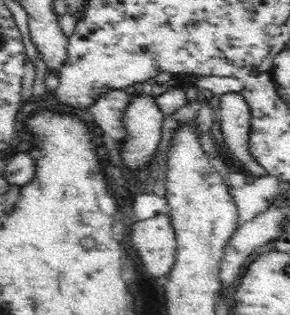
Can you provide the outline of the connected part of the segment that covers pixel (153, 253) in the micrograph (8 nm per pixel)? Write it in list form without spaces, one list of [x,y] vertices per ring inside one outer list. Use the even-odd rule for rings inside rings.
[[[165,214],[136,221],[131,225],[131,247],[139,257],[139,267],[157,279],[167,275],[174,264],[174,229]]]

